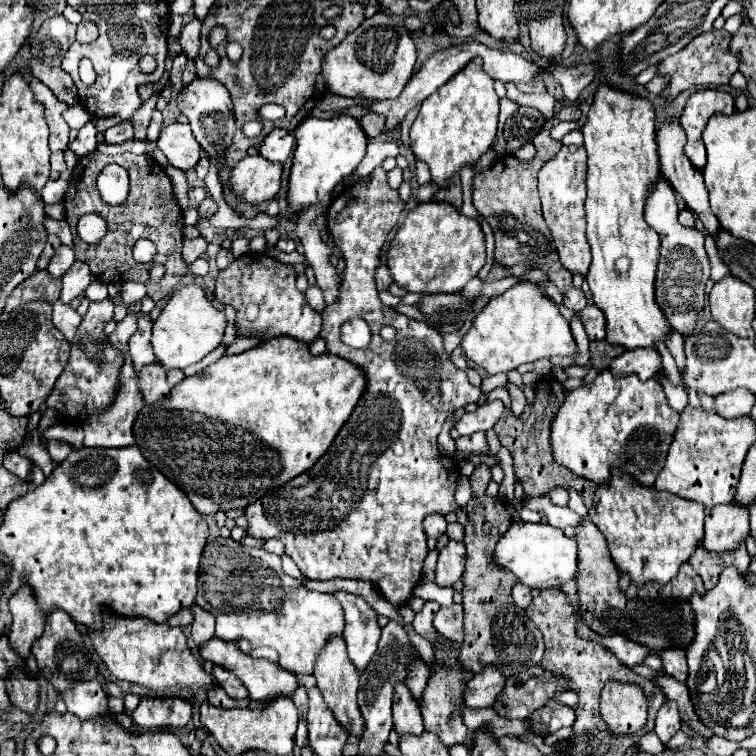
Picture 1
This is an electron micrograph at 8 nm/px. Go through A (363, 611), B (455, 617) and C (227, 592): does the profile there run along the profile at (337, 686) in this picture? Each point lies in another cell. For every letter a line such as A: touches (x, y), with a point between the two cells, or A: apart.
A: touches (348, 656)
B: apart
C: touches (322, 650)

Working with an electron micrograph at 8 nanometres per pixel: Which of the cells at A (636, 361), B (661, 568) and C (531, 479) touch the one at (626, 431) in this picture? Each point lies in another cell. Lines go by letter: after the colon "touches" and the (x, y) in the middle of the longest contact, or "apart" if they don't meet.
A: touches (627, 375)
B: touches (625, 474)
C: touches (551, 445)

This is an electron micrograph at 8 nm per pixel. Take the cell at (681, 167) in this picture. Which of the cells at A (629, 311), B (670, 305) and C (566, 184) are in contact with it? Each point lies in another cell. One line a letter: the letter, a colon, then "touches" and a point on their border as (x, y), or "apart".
A: touches (658, 154)
B: touches (669, 184)
C: apart

